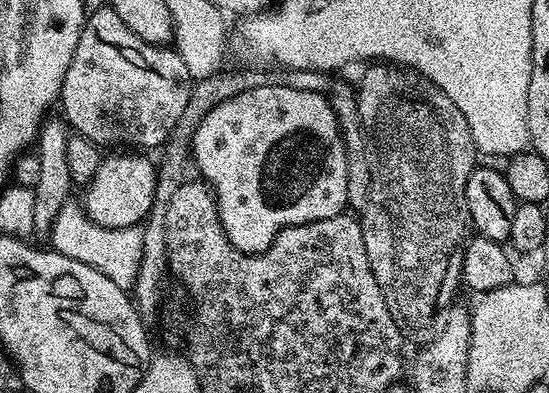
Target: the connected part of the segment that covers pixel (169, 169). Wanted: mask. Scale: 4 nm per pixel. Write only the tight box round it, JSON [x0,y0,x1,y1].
[149,67,270,227]

